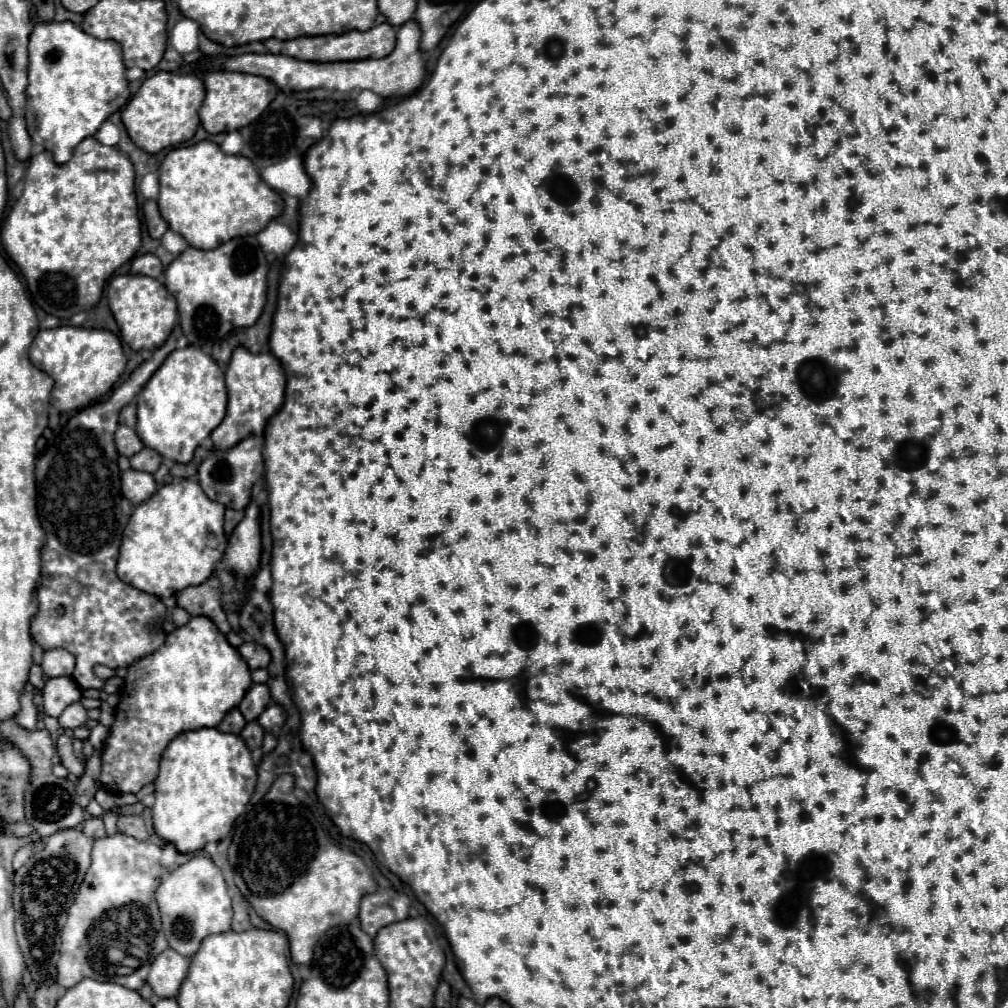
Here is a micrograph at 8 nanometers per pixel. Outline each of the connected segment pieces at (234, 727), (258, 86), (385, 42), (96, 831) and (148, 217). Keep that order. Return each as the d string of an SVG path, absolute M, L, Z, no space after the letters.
M235 707L235 709L231 709L225 717L223 717L223 721L219 723L219 731L229 731L229 733L241 733L241 729L245 727L245 719L243 719L243 715L241 715L241 711Z
M209 71L203 77L205 81L205 101L201 105L199 117L201 125L207 133L227 133L237 131L251 125L275 99L279 87L265 77L249 75L249 73L233 73L233 71Z
M381 23L371 27L369 31L345 31L341 35L317 35L317 37L297 37L297 39L287 39L287 41L279 41L279 39L267 39L265 47L269 49L269 53L281 53L281 55L289 55L295 59L303 59L303 61L359 61L359 59L369 59L369 57L385 57L395 49L395 41L397 41L397 31L393 25L389 23Z
M89 817L89 819L83 823L81 831L83 831L87 837L91 837L91 839L101 839L101 837L105 837L103 819L101 819L101 817Z
M145 201L143 203L143 215L145 215L145 223L147 223L147 229L149 229L149 235L159 239L167 231L167 223L165 223L165 219L159 213L157 201Z

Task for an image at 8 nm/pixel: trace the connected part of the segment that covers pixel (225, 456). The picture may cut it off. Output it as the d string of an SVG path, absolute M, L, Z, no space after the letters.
M249 435L225 451L211 449L209 455L201 461L199 471L197 471L197 477L199 477L199 483L205 491L205 495L209 495L209 499L223 503L225 507L231 507L231 509L245 509L247 507L249 497L251 497L251 489L255 485L255 479L259 479L259 475L263 475L261 435Z

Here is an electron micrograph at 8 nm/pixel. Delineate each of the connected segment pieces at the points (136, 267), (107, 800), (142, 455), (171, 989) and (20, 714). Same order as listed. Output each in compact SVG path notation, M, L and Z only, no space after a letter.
M147 253L147 255L137 255L133 261L131 261L131 273L141 273L141 275L149 275L149 277L155 277L159 279L163 275L163 265L161 261Z
M99 789L99 791L95 793L95 801L97 801L101 807L105 807L105 811L109 811L109 809L115 807L115 795L113 795L111 791L105 791L105 789Z
M143 447L137 455L131 457L131 467L137 471L147 471L147 473L155 473L161 465L161 455L155 449Z
M165 949L151 963L147 983L153 987L157 997L175 997L177 987L181 987L181 979L185 979L185 967L189 967L189 957L183 957L173 949Z
M25 683L23 691L19 695L21 709L15 715L15 723L27 731L33 731L37 725L37 707L33 703L33 697L35 697L35 687L31 683Z

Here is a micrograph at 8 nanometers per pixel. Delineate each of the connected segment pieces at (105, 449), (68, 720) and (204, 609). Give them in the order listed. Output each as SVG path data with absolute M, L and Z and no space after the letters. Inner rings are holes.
M177 325L177 327L173 329L173 333L169 335L169 339L167 339L159 349L153 351L151 359L143 361L143 363L131 373L131 377L129 377L121 387L117 387L117 389L113 391L113 395L111 395L107 401L99 401L99 403L89 405L89 407L81 409L79 413L75 413L75 415L67 421L67 425L61 429L61 441L55 443L55 445L51 445L49 449L45 449L45 451L39 455L39 459L37 459L37 473L39 473L39 475L37 475L37 509L39 509L41 527L43 527L43 531L45 531L45 545L41 547L41 585L39 585L39 589L37 589L37 603L39 603L39 609L37 609L37 613L33 615L33 619L31 619L29 631L31 631L31 637L33 637L43 649L65 647L69 653L75 655L77 667L75 667L75 671L73 671L73 679L75 679L75 683L77 683L81 689L101 689L101 687L103 687L103 681L101 681L99 677L95 677L95 673L93 673L93 667L95 667L95 665L107 665L107 667L111 667L111 669L129 667L129 663L133 663L133 661L139 659L141 655L153 653L153 651L155 651L157 647L161 647L161 643L165 641L165 631L163 631L161 625L163 625L163 619L165 619L165 611L167 611L167 609L165 609L163 601L161 601L159 597L151 595L151 593L143 593L143 591L139 591L139 589L135 589L135 587L123 583L123 581L117 577L117 573L115 573L115 563L117 563L119 545L121 545L121 531L123 531L125 523L129 521L131 503L121 495L121 475L119 475L119 467L117 467L117 457L119 457L119 455L117 455L117 449L115 449L115 443L113 443L113 431L117 429L119 411L121 411L127 403L131 403L131 401L135 399L135 395L141 391L141 387L149 381L149 375L153 375L153 371L157 371L157 367L165 361L165 357L169 355L169 351L175 349L175 345L177 345L177 335L179 335L179 333L181 333L181 329L179 329L179 325ZM59 607L65 609L63 615L57 611Z
M71 703L69 707L65 707L65 711L59 715L59 725L63 729L75 729L87 723L87 711L81 703Z
M211 575L205 583L185 587L183 591L177 593L177 605L183 607L189 615L205 615L209 617L221 633L229 633L231 627L227 623L227 617L221 609L221 583L217 575Z

